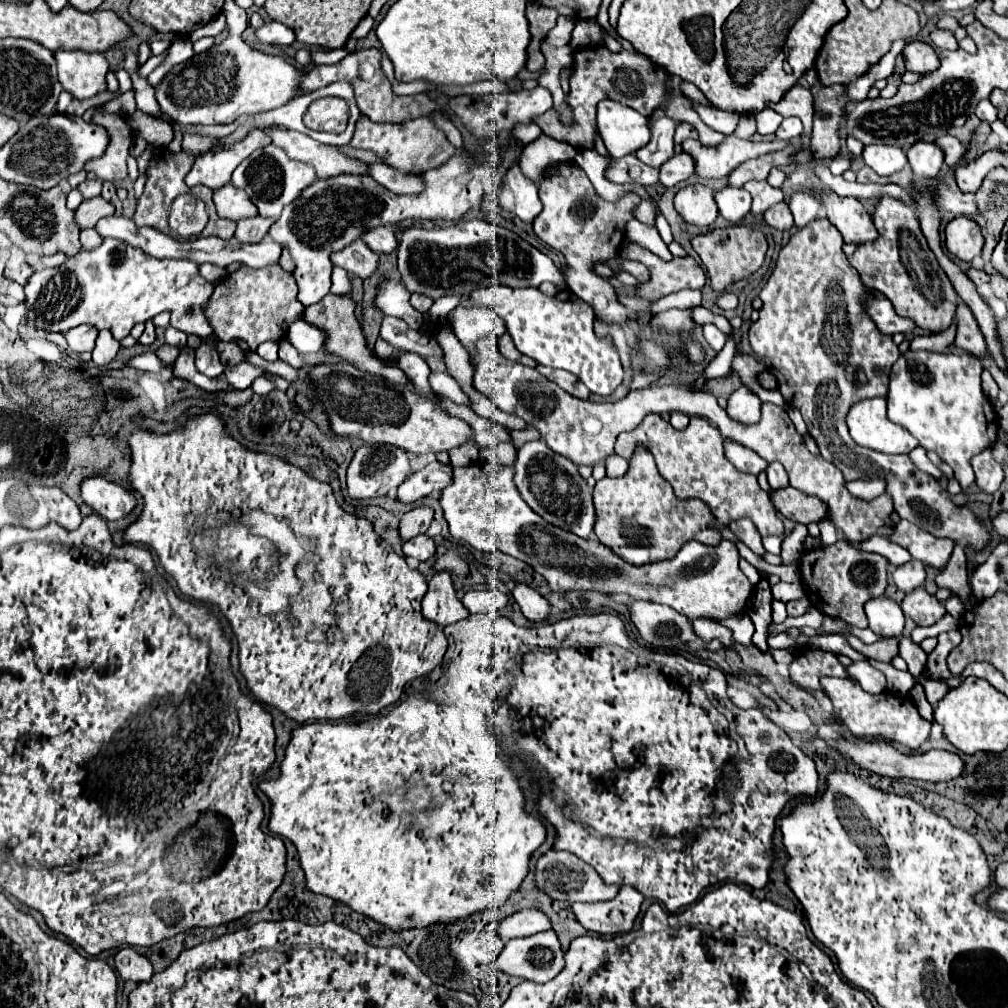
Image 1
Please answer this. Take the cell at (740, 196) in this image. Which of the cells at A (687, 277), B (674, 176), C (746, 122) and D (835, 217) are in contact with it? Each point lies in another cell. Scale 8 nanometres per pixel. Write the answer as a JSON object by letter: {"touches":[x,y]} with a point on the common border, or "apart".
{"A":"apart","B":"apart","C":"apart","D":"apart"}

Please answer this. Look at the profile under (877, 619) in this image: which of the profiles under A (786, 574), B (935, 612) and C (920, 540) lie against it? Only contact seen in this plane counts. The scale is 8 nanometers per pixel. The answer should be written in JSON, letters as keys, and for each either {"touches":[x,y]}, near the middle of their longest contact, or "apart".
{"A":"apart","B":{"touches":[902,610]},"C":"apart"}

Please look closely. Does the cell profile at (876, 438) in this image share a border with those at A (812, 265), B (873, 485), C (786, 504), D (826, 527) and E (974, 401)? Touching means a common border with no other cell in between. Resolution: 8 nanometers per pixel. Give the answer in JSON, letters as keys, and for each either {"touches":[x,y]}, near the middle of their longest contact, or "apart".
{"A":{"touches":[857,442]},"B":"apart","C":"apart","D":"apart","E":{"touches":[899,424]}}

